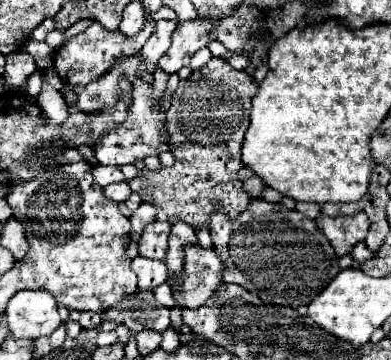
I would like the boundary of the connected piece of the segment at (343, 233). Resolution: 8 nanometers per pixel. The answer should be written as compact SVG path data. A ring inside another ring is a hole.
M363 211L353 215L353 217L319 215L315 219L315 223L319 225L319 231L327 235L327 239L333 245L337 257L343 257L343 255L351 253L351 249L359 241L365 241L367 231L369 231L369 219Z

